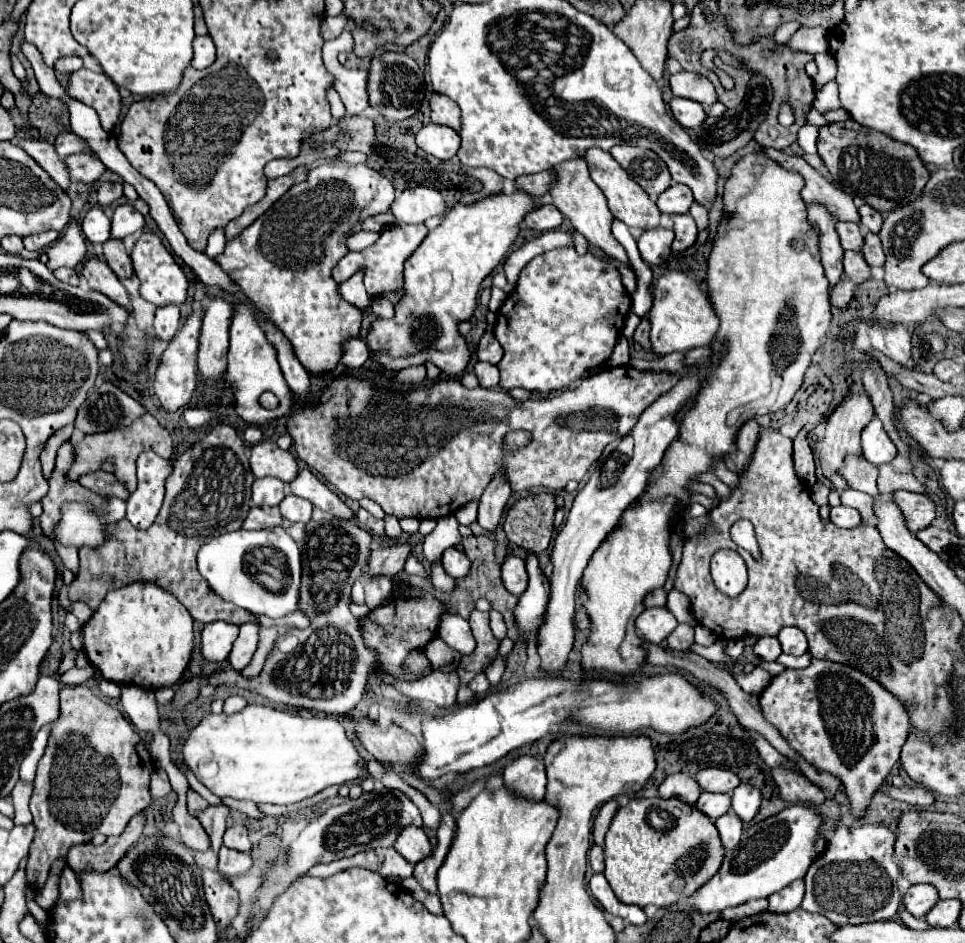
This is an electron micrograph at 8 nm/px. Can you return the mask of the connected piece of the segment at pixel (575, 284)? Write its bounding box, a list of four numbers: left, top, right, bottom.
[493,245,631,389]

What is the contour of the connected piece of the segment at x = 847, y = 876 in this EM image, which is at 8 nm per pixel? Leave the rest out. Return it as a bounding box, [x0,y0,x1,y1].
[801,825,901,925]

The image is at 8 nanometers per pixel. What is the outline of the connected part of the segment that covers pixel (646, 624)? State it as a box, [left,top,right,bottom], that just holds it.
[635,607,679,643]

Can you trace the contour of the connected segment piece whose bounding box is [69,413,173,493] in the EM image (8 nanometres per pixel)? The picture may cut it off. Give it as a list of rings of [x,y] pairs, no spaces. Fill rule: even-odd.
[[[145,413],[143,417],[139,417],[129,427],[121,427],[121,429],[115,429],[115,431],[87,435],[81,443],[75,445],[75,463],[69,469],[69,477],[73,481],[77,481],[81,475],[95,473],[95,471],[101,469],[103,463],[111,461],[113,463],[113,475],[117,477],[117,481],[121,481],[125,485],[125,489],[129,493],[133,493],[135,491],[135,461],[137,461],[137,455],[141,451],[147,451],[147,449],[155,451],[163,459],[169,459],[171,453],[173,453],[173,441],[171,441],[169,431],[165,427],[161,427],[159,421],[153,415],[149,415],[149,413]]]

